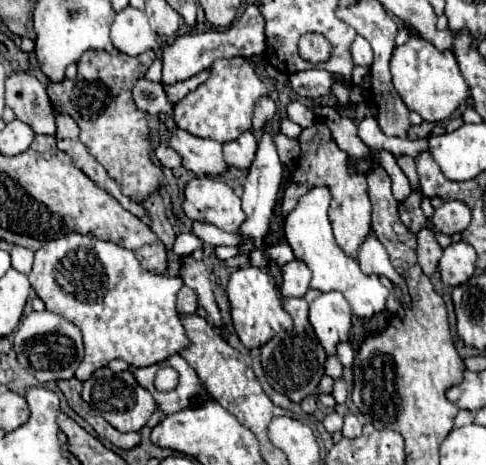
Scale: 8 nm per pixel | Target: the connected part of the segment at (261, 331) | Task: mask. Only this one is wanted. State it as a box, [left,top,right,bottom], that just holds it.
[226,266,292,348]

